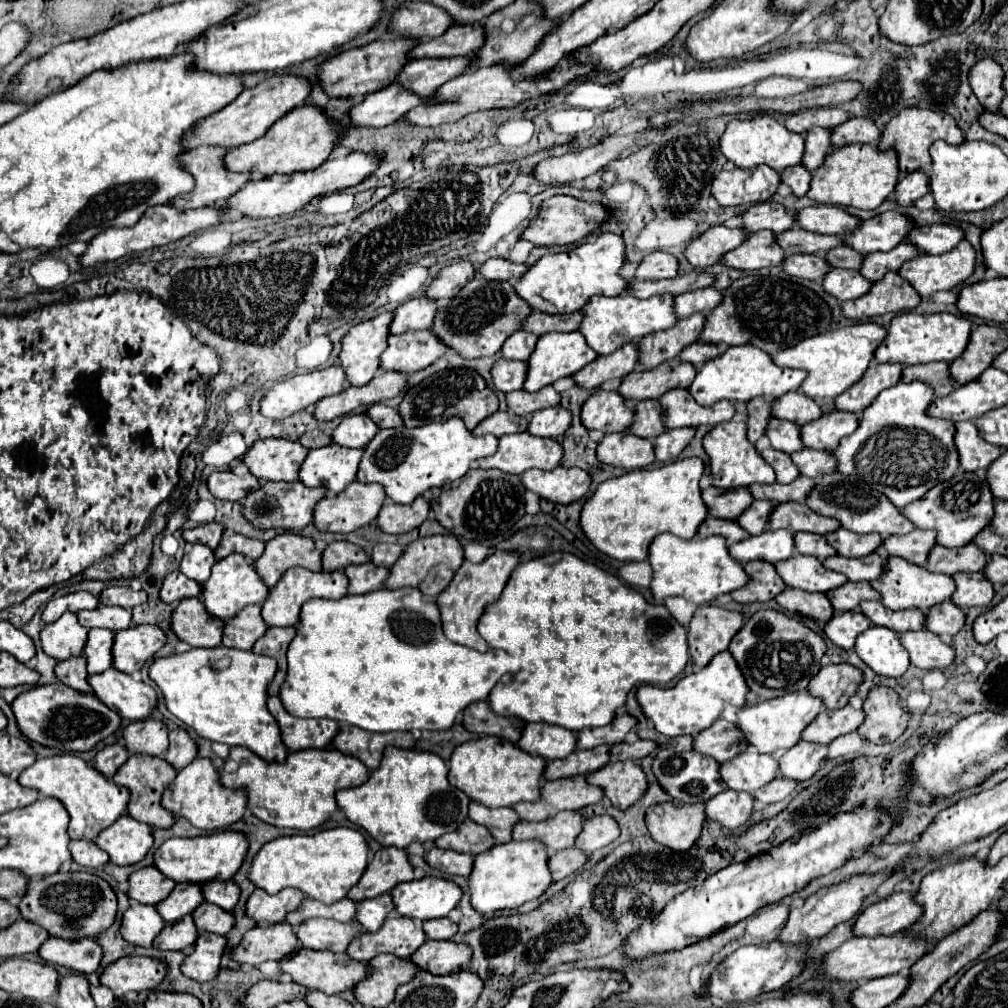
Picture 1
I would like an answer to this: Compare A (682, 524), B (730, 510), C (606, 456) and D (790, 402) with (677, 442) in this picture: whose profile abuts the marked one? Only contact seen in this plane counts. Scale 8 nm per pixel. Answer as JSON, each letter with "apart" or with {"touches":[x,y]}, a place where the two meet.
{"A":{"touches":[670,462]},"B":"apart","C":{"touches":[653,450]},"D":"apart"}

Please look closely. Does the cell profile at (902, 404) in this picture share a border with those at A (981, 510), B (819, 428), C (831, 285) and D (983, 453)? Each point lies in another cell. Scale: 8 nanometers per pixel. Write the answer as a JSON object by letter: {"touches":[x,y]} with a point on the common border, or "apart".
{"A":{"touches":[929,488]},"B":{"touches":[846,435]},"C":"apart","D":{"touches":[955,446]}}

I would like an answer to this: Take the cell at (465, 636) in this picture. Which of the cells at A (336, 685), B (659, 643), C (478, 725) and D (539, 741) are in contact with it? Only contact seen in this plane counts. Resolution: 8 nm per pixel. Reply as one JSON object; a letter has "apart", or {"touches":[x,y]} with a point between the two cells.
{"A":{"touches":[447,636]},"B":{"touches":[492,603]},"C":"apart","D":"apart"}

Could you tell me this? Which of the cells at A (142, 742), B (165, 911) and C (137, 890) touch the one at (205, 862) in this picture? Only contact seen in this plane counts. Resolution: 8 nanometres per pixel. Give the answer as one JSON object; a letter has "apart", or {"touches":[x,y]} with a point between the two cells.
{"A":"apart","B":{"touches":[188,882]},"C":{"touches":[163,873]}}

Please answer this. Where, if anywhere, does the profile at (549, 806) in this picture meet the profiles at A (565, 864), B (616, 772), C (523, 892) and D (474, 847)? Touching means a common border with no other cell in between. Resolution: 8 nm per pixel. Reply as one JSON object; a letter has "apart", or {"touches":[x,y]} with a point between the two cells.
{"A":"apart","B":{"touches":[594,785]},"C":"apart","D":"apart"}

